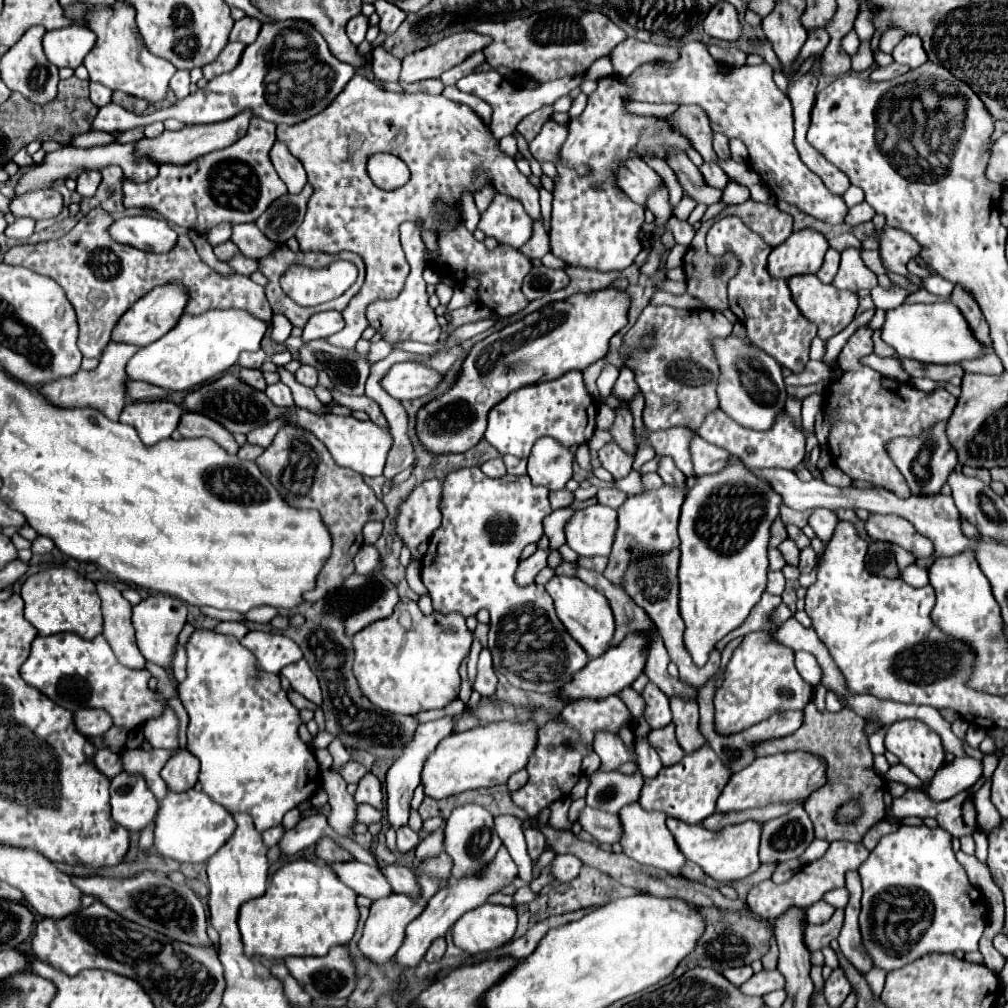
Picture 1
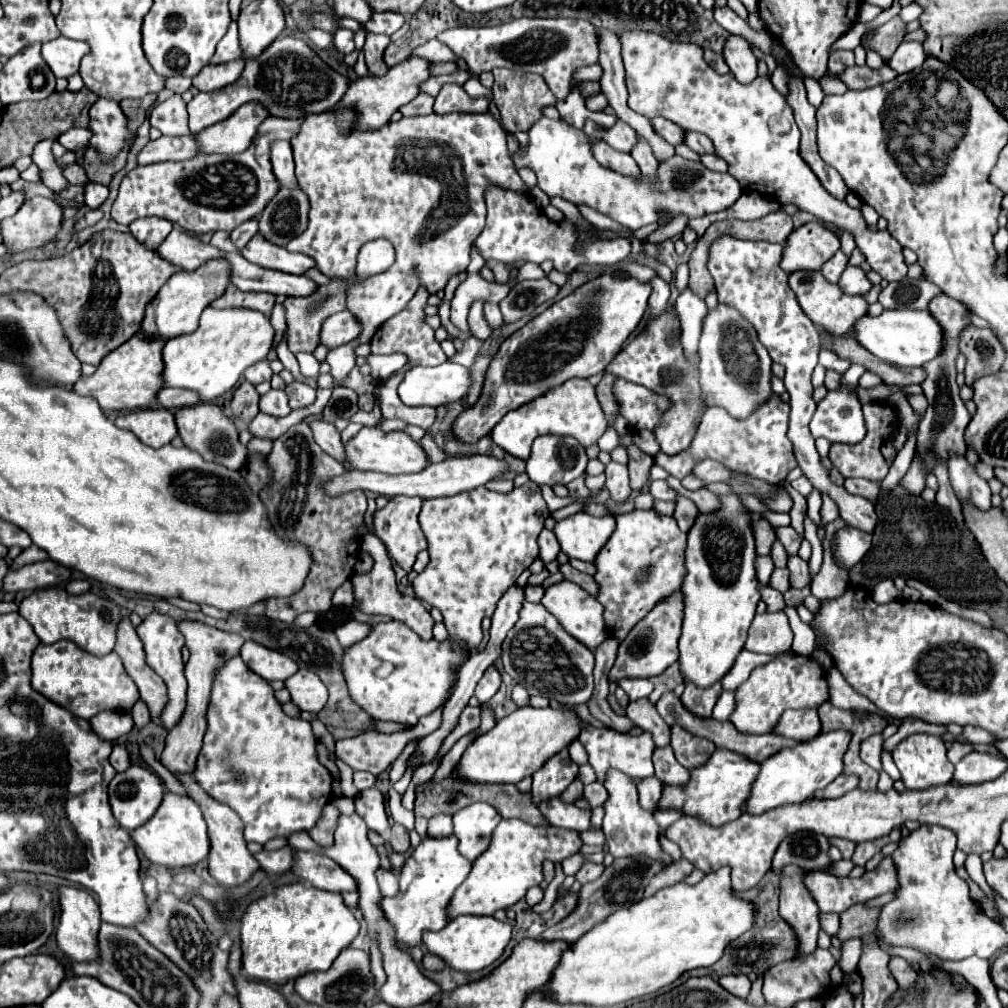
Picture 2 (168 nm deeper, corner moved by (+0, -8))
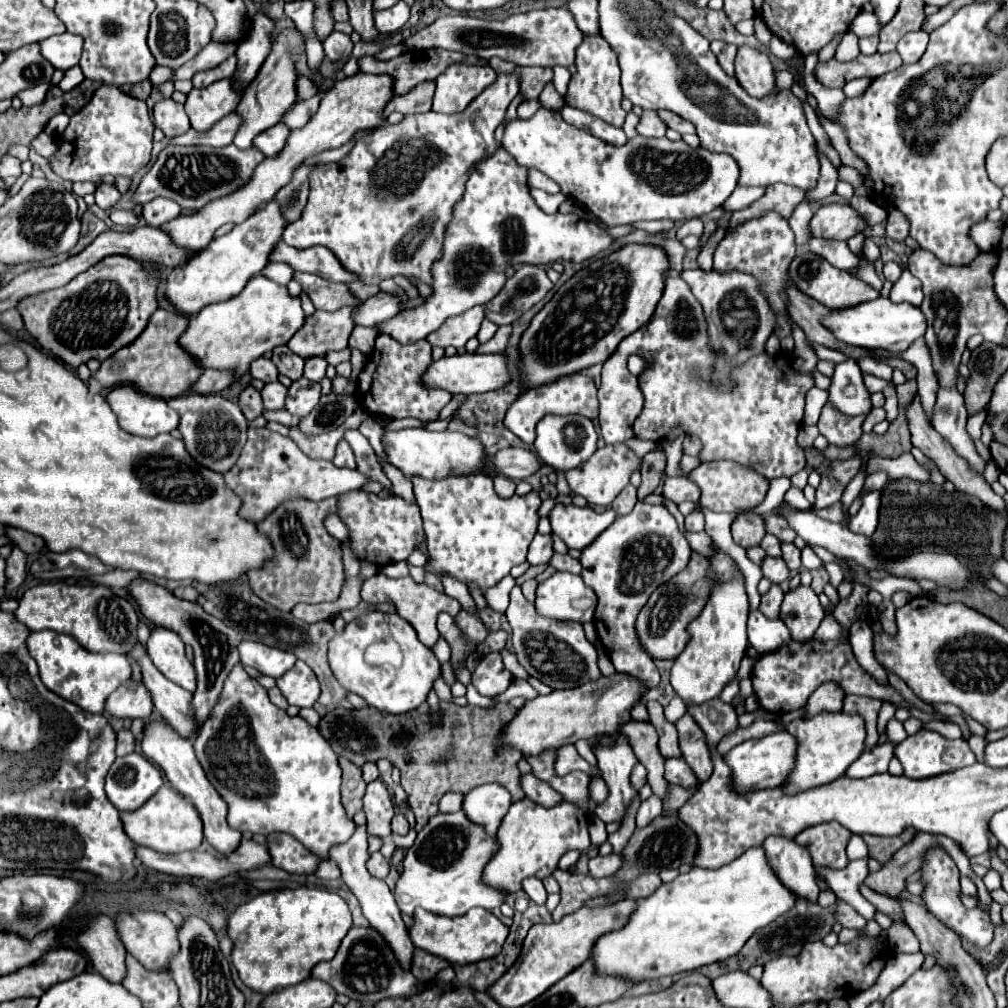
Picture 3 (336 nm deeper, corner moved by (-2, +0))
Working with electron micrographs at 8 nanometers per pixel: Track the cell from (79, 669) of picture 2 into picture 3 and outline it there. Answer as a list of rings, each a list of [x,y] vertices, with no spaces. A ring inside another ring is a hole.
[[[37,631],[27,637],[27,651],[39,665],[43,685],[55,695],[79,705],[89,713],[101,713],[107,697],[131,677],[131,663],[119,653],[87,653],[73,637],[53,631]]]

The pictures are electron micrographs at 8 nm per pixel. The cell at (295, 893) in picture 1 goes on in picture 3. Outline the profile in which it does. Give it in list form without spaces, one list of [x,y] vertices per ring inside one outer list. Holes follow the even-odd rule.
[[[309,887],[267,891],[239,905],[229,915],[227,937],[233,941],[231,963],[251,991],[269,995],[305,981],[319,961],[333,959],[351,925],[349,907],[337,893]]]

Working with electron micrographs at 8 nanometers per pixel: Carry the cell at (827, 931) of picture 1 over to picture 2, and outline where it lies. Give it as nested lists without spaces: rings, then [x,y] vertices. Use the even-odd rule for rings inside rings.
[[[863,903],[853,905],[851,909],[841,913],[841,925],[839,925],[839,931],[835,937],[839,941],[847,941],[847,939],[866,935],[869,931],[875,931],[877,915],[879,915],[879,907],[867,909],[867,907],[863,907]]]

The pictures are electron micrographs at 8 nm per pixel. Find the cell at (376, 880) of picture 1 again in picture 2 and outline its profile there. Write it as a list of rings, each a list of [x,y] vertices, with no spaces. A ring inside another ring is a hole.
[[[311,851],[295,853],[293,873],[323,891],[357,891],[355,879],[327,855],[317,855]]]

